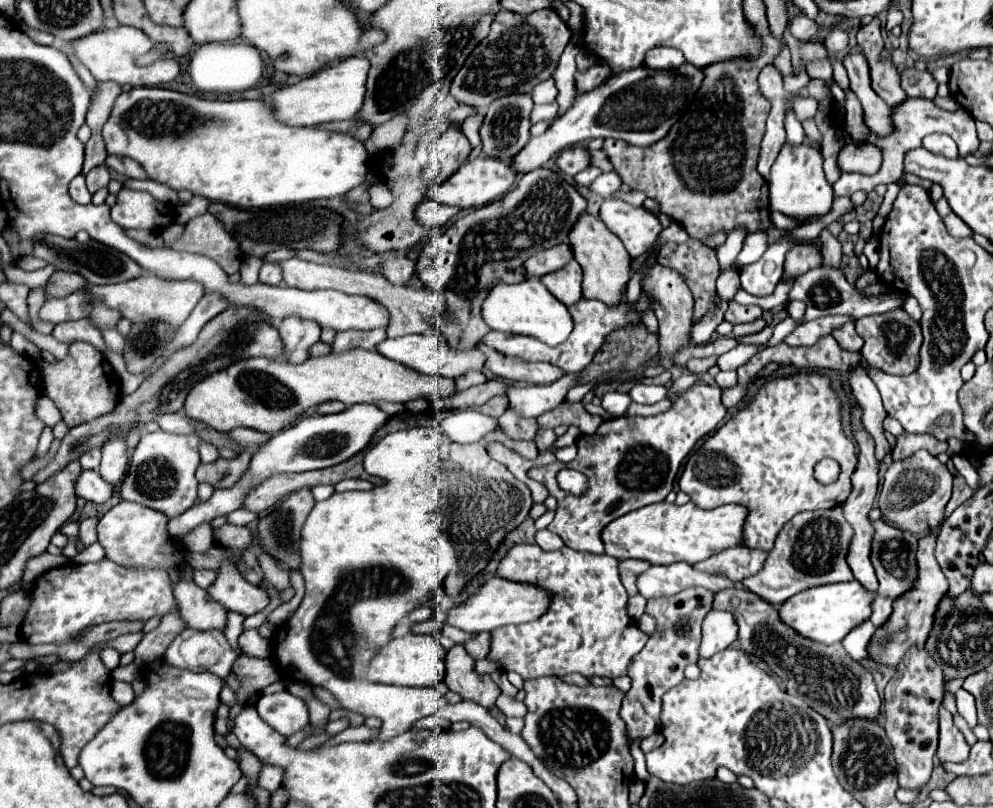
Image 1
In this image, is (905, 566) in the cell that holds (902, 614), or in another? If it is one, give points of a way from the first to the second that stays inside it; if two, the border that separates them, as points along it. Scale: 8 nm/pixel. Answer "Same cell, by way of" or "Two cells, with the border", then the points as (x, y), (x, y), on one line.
Two cells, with the border (892, 600), (908, 591), (916, 581), (918, 538)

